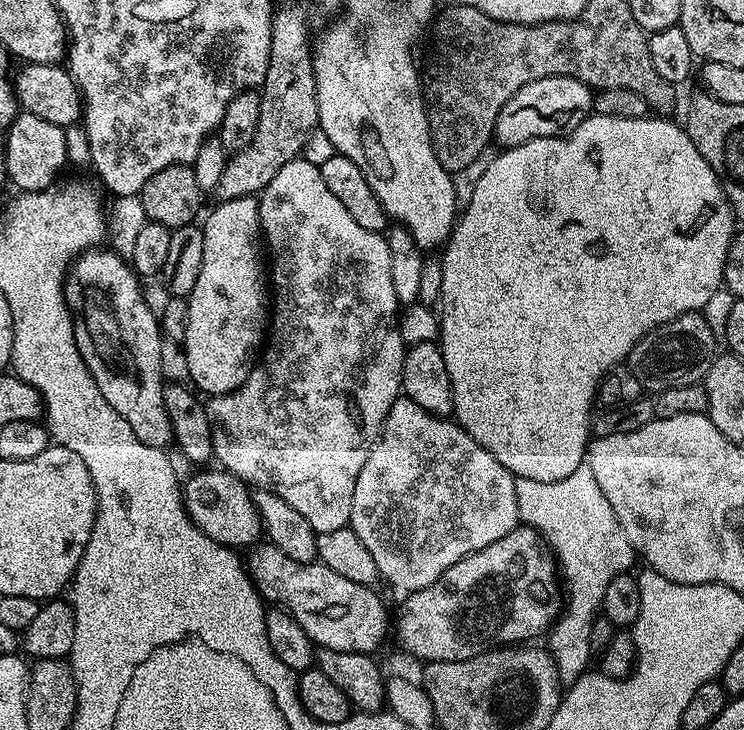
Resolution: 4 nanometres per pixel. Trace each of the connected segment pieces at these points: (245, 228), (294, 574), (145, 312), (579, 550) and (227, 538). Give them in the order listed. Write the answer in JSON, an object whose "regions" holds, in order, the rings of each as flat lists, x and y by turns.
{"regions":[[[250,195,234,198,233,200,222,200,215,206,217,208,205,218,204,224,202,223,202,231,204,233,202,238,202,268,198,270,198,280,194,282,194,290,186,297,186,319,184,322,184,339,182,341,186,366,189,367,188,379,192,384,196,383,205,392,205,397,208,398,233,392,246,380,254,363,254,353,261,347,262,341,266,336,266,329,270,324,270,288,266,283,265,265,264,268,260,265,260,256,262,260,262,233,260,231,260,206,257,197]],[[267,542,257,543,248,554,246,567,256,591,269,605,282,605,284,611,296,619,298,626,306,630,313,645,339,652,372,654,383,642,388,632,388,612,369,585,346,582,342,574,319,562,294,562]],[[85,250,72,261,64,281,64,298,75,317,72,330,76,335,76,346,80,351,88,373,96,379,100,393,111,408,128,423,130,430,151,448,167,449,173,443,171,419,166,415,166,392,161,384,160,357,157,355,162,343,162,333,155,311,148,309,140,293,141,281,132,271,129,261,115,251]],[[581,466,570,474,570,478,562,478,558,482,534,482,533,480,517,479,516,493,518,494,518,514,520,524,538,530,552,549,556,558,559,575,566,585,566,603,556,618,546,636,546,647,554,658,554,666,558,670,561,681,565,685,572,685,579,676,589,671,588,659,594,656,591,648,591,624,601,611,606,586,621,574,627,573,632,563,637,563,637,553,632,551,630,542,610,506,606,502,606,494,598,487,594,474,588,467]],[[208,470,197,471,200,472,197,476,190,477,188,481,185,479,182,484,184,511,189,520,219,544,227,544,237,550,255,545,261,539,262,529,260,515,252,503,249,485,239,480,232,472,204,471]]]}

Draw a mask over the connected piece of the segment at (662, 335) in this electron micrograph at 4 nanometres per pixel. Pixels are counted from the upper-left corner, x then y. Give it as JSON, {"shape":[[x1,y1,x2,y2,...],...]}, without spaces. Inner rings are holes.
{"shape":[[687,312,662,326,647,332,636,345,626,361,626,367,638,378,641,389,655,394,670,386,690,386,703,381,715,362,718,349,718,333,706,322,700,312]]}

